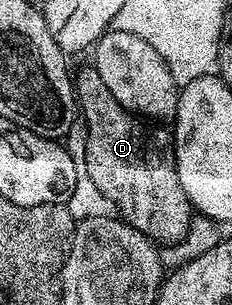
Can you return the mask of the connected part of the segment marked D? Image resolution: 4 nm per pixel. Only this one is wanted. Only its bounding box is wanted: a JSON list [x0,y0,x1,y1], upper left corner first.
[76,74,192,245]

